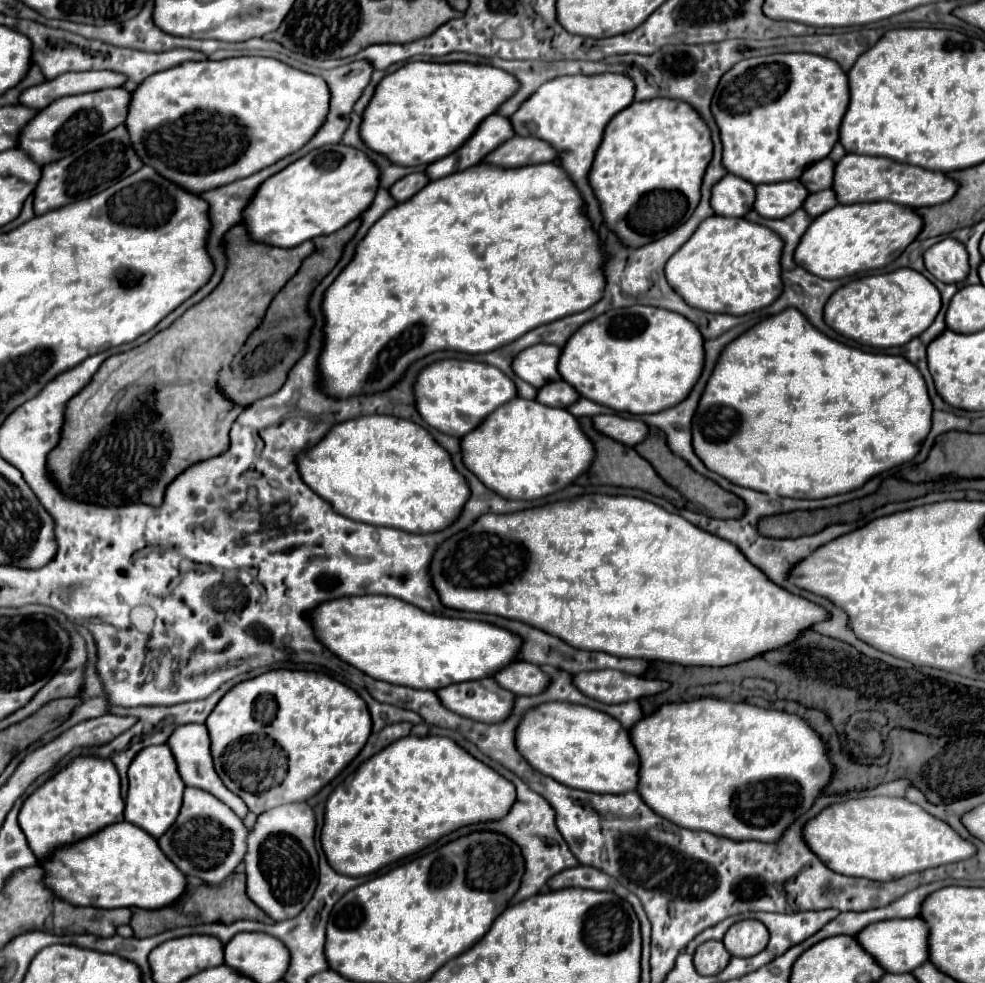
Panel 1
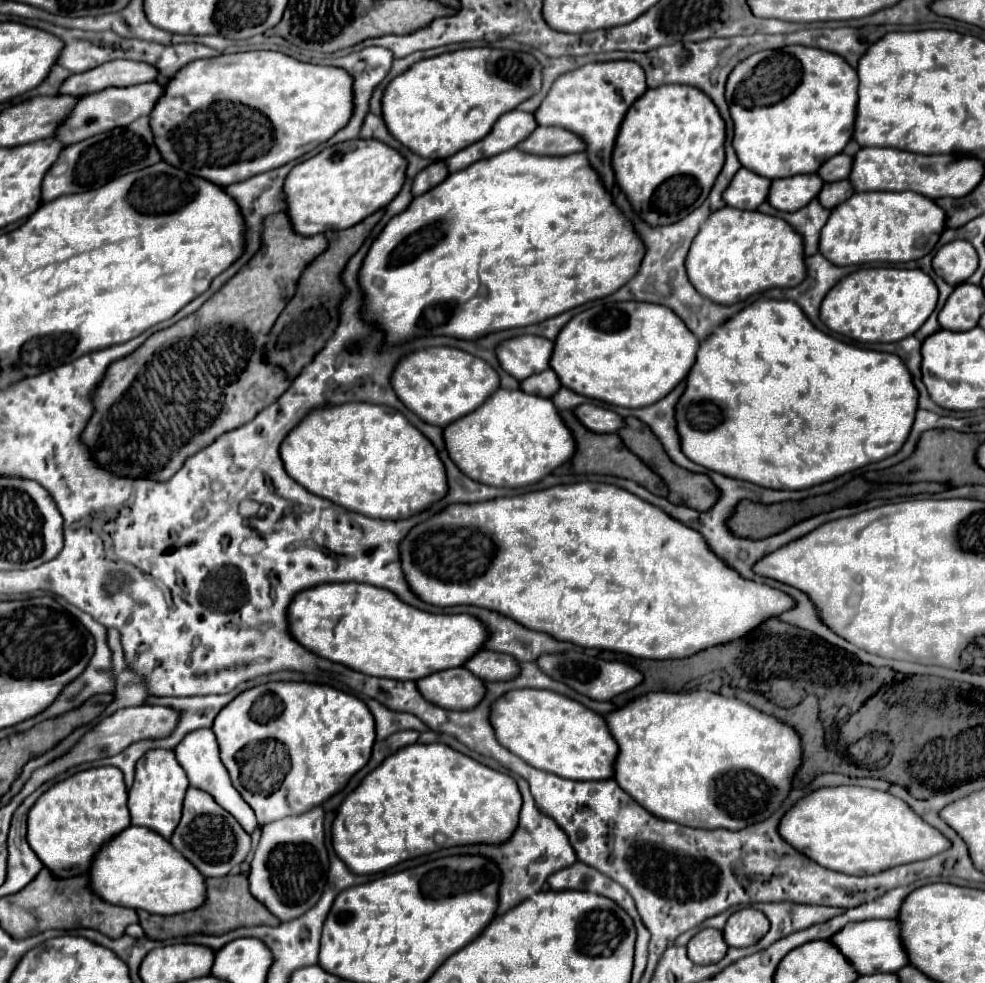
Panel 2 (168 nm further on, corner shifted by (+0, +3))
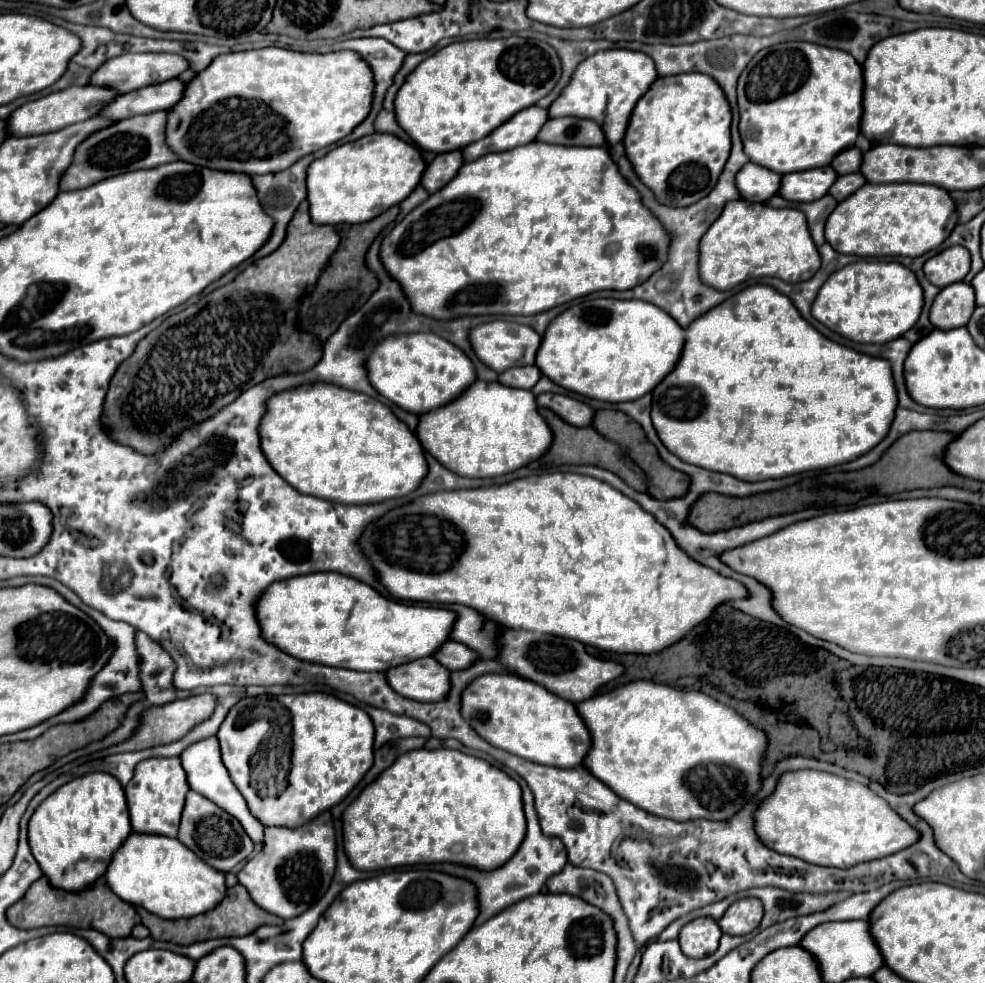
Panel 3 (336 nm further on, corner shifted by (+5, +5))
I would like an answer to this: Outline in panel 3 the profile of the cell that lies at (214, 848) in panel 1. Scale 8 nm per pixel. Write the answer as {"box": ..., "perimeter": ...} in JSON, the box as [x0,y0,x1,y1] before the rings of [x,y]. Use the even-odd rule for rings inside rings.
{"box":[177,791,253,873],"perimeter":[[[195,791],[187,793],[177,839],[187,849],[191,849],[199,859],[203,859],[207,865],[211,865],[213,869],[217,869],[221,873],[231,871],[237,863],[247,859],[249,853],[253,851],[253,841],[243,831],[241,823],[235,817],[231,817],[227,811],[223,811],[221,807],[211,803],[207,797],[203,797]]]}

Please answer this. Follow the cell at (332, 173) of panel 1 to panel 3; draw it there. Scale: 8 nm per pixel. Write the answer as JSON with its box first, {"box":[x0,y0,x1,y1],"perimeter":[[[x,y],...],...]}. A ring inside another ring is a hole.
{"box":[307,133,423,225],"perimeter":[[[373,133],[339,145],[307,167],[311,221],[317,225],[365,223],[377,217],[377,213],[401,203],[415,189],[423,171],[421,153],[389,133]]]}

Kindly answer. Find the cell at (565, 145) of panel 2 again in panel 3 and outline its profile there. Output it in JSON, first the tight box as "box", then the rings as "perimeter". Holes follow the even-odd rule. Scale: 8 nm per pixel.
{"box":[535,117,603,147],"perimeter":[[[559,117],[549,119],[541,131],[537,133],[535,141],[551,143],[551,145],[581,145],[581,147],[599,147],[603,145],[601,127],[589,119],[577,117]],[[595,137],[595,143],[593,143]]]}

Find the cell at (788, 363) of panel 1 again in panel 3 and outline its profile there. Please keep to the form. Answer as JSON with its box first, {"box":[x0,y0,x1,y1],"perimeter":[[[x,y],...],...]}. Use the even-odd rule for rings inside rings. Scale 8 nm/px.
{"box":[651,285,897,481],"perimeter":[[[751,285],[721,305],[709,309],[705,317],[699,317],[685,329],[685,347],[681,353],[679,363],[675,369],[653,389],[653,407],[651,417],[653,425],[657,429],[657,435],[661,437],[663,445],[675,453],[685,463],[693,463],[699,467],[705,467],[709,471],[719,471],[733,475],[741,481],[767,481],[767,479],[783,479],[805,471],[817,471],[817,469],[829,469],[835,465],[849,463],[865,453],[869,453],[885,435],[889,433],[889,425],[893,423],[893,413],[897,409],[897,389],[893,381],[893,371],[887,359],[871,357],[865,353],[857,353],[851,347],[839,345],[827,337],[823,337],[815,327],[811,327],[795,309],[789,297],[775,291],[769,285]]]}

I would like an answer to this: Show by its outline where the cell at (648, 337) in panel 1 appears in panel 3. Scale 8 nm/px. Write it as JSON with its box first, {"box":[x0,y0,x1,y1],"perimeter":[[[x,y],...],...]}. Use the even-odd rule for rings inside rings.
{"box":[537,299,685,403],"perimeter":[[[589,299],[557,315],[543,335],[537,367],[553,383],[607,403],[635,401],[653,391],[677,365],[685,331],[669,313],[647,301]]]}

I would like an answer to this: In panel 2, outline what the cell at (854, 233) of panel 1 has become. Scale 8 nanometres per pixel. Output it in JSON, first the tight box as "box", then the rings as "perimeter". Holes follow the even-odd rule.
{"box":[820,191,946,265],"perimeter":[[[870,191],[870,193],[854,193],[846,203],[838,205],[828,223],[822,229],[820,237],[820,253],[830,259],[834,265],[866,265],[866,263],[906,263],[914,259],[922,259],[928,255],[938,243],[942,231],[946,227],[946,213],[936,205],[934,199],[926,199],[926,195],[914,195],[912,191],[892,193],[892,191]]]}

